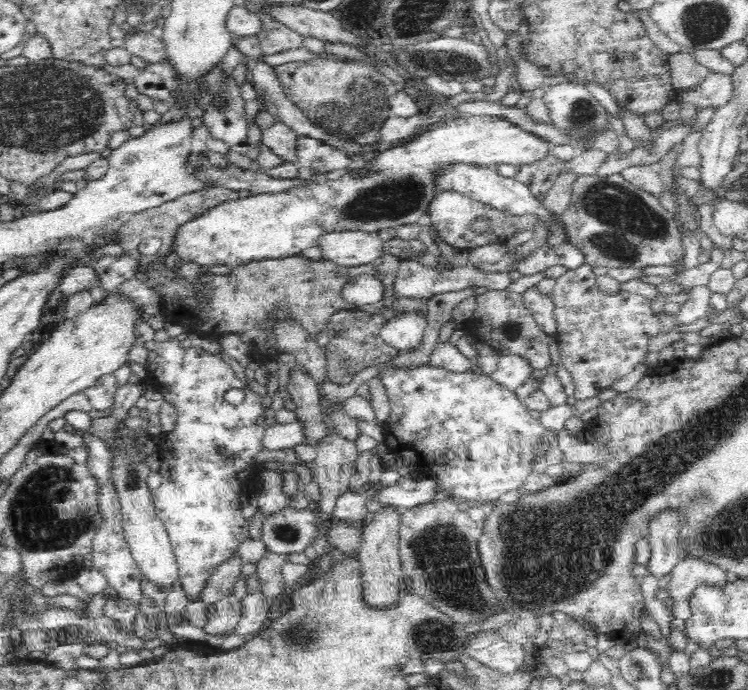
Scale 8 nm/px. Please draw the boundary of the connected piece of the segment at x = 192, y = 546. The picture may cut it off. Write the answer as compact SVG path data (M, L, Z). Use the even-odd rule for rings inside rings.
M176 338L166 342L140 343L146 350L147 377L141 382L147 388L158 391L166 402L176 407L174 428L166 434L153 437L158 444L160 455L160 486L154 490L157 518L166 527L171 550L179 568L179 582L182 591L190 602L201 600L202 592L209 584L208 578L222 566L226 560L235 555L235 550L249 538L248 519L242 515L240 496L257 496L261 489L259 480L260 463L256 462L259 452L265 449L265 423L263 401L259 394L252 392L247 380L240 380L228 362L220 356L213 356L202 348L182 348ZM236 388L244 391L245 397L238 405L228 403L224 394Z

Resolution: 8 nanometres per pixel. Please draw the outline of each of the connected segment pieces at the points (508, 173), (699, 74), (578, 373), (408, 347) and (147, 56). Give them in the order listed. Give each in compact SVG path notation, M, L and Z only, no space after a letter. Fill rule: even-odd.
M548 154L531 163L521 165L501 164L499 173L502 176L522 181L528 185L532 194L542 201L563 166L564 162L560 161L558 157Z
M682 51L672 53L669 55L668 62L670 81L678 92L696 86L710 73L705 66L696 60L692 53L683 53Z
M586 263L576 270L568 269L557 278L552 292L555 318L558 324L555 338L560 346L561 365L572 375L576 400L597 396L603 389L610 388L614 382L632 373L639 364L644 365L644 360L648 355L649 341L661 332L668 332L681 325L690 325L706 317L709 313L710 296L712 296L708 285L686 288L688 289L688 300L681 305L680 315L676 319L668 319L668 315L664 312L655 316L651 309L651 301L642 296L628 295L621 290L617 296L602 295L595 283L597 275L592 270L593 267Z
M412 314L388 320L379 336L386 345L400 353L416 351L424 341L427 317Z
M134 32L125 35L124 47L132 55L146 60L148 64L160 64L167 58L165 44L158 34L153 32Z

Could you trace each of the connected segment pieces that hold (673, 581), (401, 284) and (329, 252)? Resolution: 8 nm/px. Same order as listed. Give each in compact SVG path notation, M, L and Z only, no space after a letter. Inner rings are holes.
M697 558L679 560L673 568L666 586L667 598L671 605L667 607L669 618L677 623L675 606L680 602L689 602L690 596L701 587L726 587L731 577L717 566L701 562Z
M401 260L396 274L393 288L399 298L432 298L438 293L450 291L460 291L470 288L470 286L485 287L488 290L504 290L510 286L512 279L507 272L484 272L472 264L459 266L452 269L437 270L436 268L426 268L417 260Z
M336 232L318 240L322 250L321 260L331 260L338 265L364 265L373 263L384 255L384 241L378 232Z

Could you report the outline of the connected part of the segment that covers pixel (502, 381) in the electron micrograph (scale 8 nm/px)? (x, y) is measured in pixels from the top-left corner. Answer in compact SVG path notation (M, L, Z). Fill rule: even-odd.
M506 356L499 360L496 371L489 376L502 389L514 392L531 379L533 371L524 359Z

